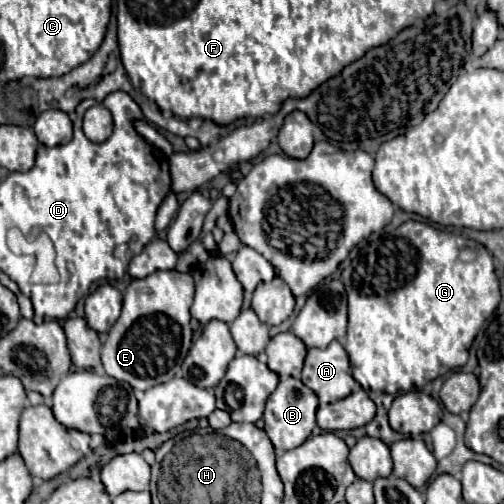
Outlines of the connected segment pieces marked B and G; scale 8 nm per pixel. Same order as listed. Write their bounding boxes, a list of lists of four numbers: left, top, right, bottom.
[[263,378,319,450],[341,220,501,396]]

